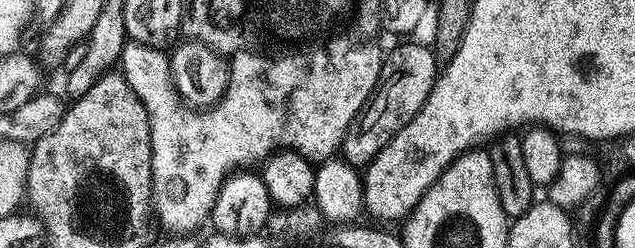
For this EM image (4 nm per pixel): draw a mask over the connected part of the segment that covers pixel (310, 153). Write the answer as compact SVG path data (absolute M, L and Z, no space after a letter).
M125 44L122 72L132 90L143 99L152 119L154 209L159 224L161 221L168 231L180 231L183 225L200 225L203 221L205 224L224 180L241 167L263 162L274 150L293 149L313 163L335 158L341 152L350 123L360 116L380 84L385 56L383 48L372 49L372 45L340 53L332 61L325 57L288 57L285 61L272 62L268 58L248 57L241 51L231 58L232 83L223 100L208 110L197 111L182 100L167 56L144 45Z

